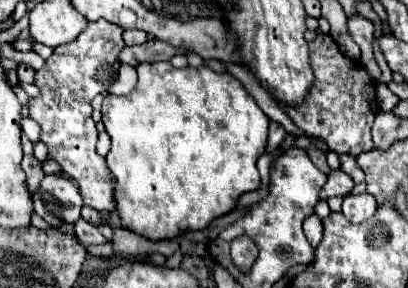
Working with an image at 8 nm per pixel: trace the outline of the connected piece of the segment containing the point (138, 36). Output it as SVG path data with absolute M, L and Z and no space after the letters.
M123 31L123 41L125 45L139 45L147 41L147 33L143 31Z

